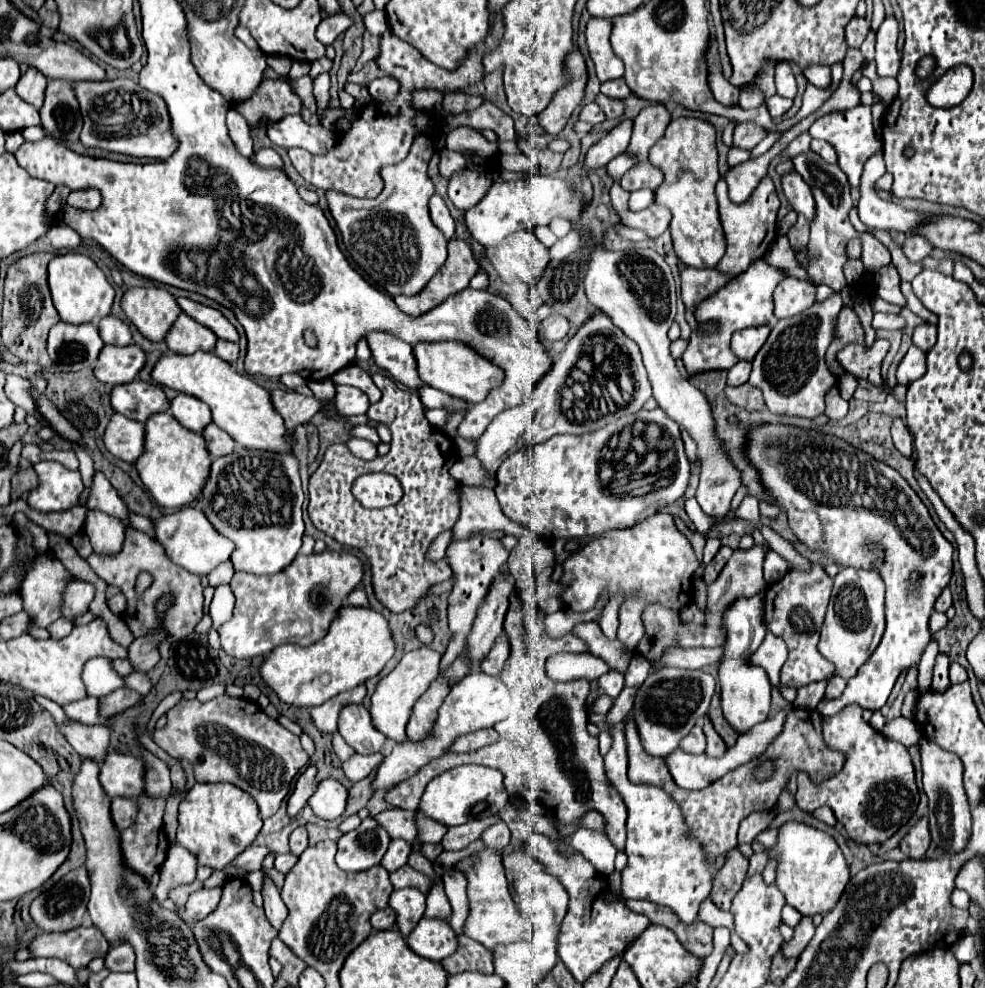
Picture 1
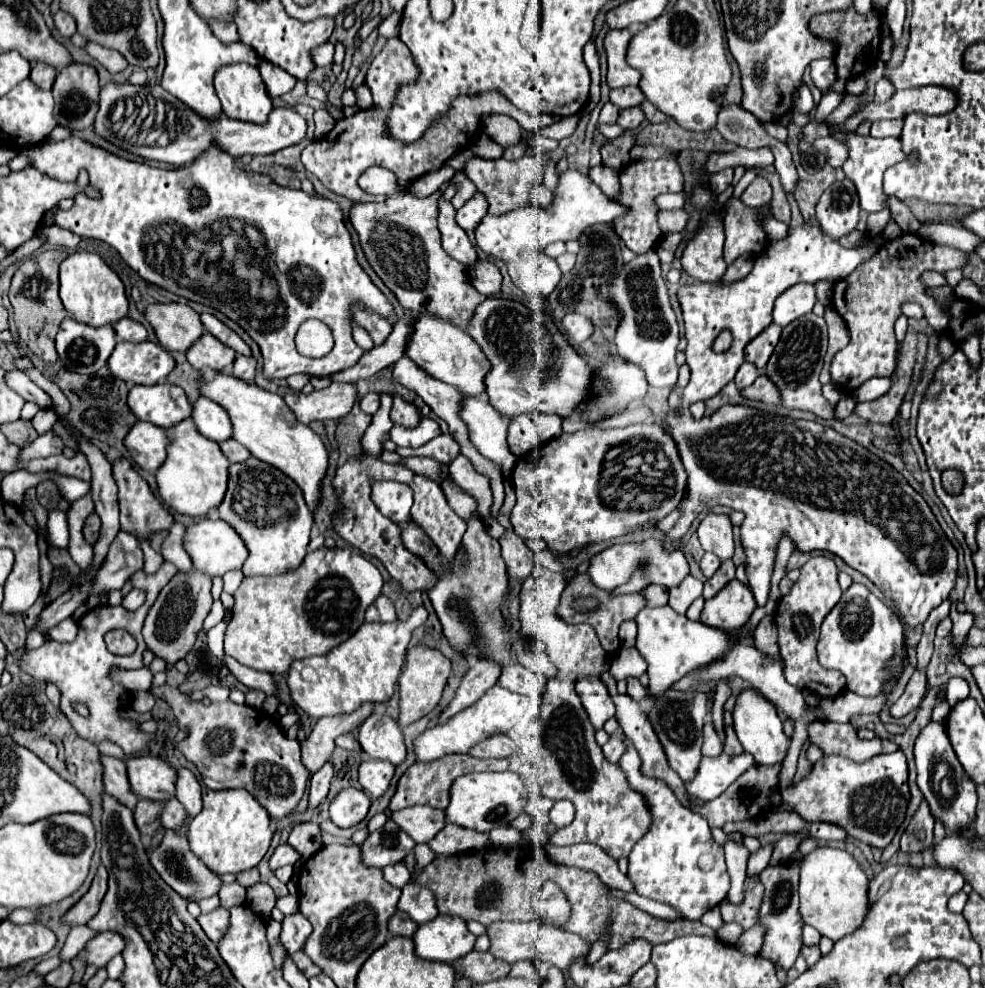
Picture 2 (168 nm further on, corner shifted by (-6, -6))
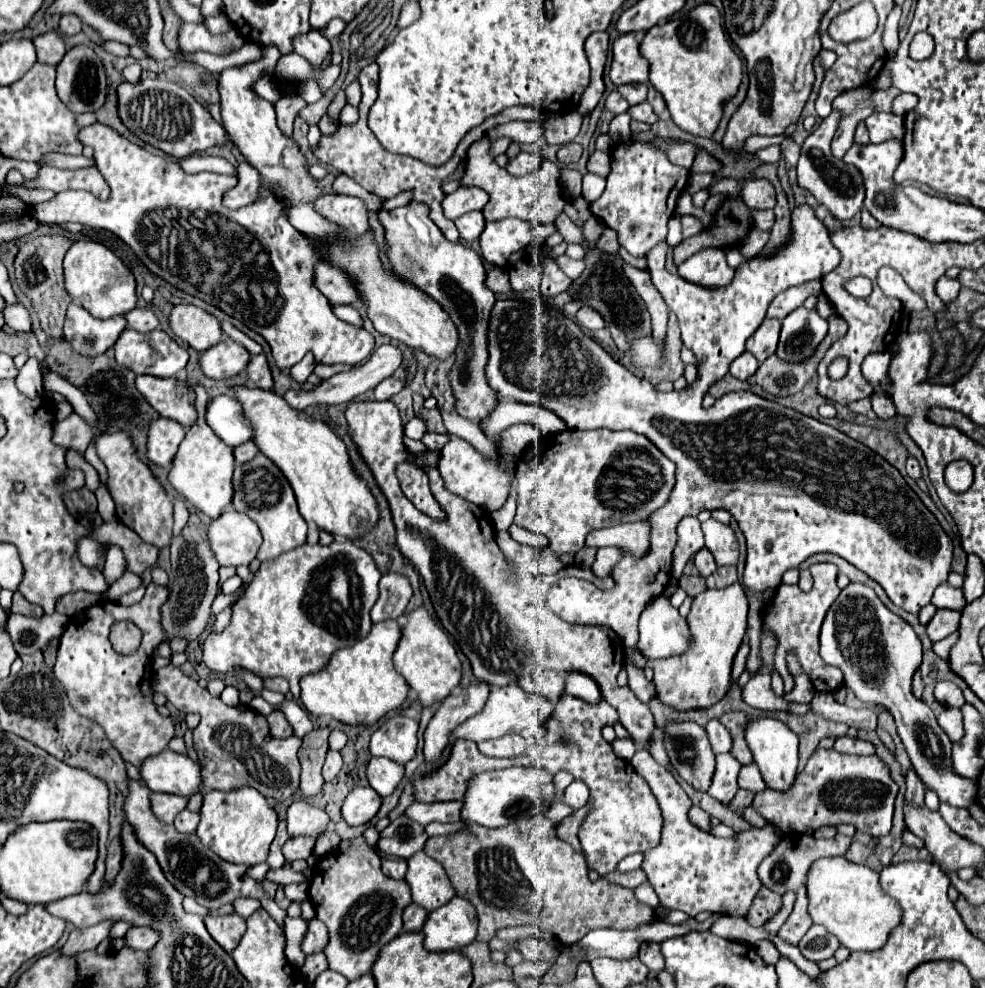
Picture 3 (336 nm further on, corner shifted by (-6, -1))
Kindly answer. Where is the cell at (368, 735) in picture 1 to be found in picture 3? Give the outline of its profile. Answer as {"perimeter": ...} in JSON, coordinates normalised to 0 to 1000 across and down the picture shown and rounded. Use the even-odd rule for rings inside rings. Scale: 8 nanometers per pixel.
{"perimeter":[[[399,725],[391,729],[377,745],[377,763],[391,765],[403,773],[411,773],[421,765],[425,733],[413,725]]]}

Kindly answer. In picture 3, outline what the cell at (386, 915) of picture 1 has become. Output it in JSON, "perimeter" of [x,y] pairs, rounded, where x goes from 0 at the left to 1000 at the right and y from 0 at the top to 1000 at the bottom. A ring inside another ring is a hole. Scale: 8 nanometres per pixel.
{"perimeter":[[[415,915],[409,923],[409,941],[411,943],[423,943],[429,939],[434,931],[434,921],[425,919],[423,915]]]}

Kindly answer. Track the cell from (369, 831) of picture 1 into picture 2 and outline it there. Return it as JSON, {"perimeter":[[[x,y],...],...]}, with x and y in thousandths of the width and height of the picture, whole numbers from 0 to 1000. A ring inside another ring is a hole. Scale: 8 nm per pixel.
{"perimeter":[[[395,829],[385,841],[375,843],[375,847],[366,853],[369,876],[389,880],[397,873],[409,871],[411,865],[419,861],[419,857],[419,849]]]}

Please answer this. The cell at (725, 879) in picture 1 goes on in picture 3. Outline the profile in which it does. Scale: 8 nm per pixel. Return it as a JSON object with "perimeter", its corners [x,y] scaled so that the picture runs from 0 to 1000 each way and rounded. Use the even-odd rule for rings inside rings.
{"perimeter":[[[775,897],[771,901],[771,905],[766,907],[766,911],[762,915],[762,921],[760,921],[756,931],[762,937],[775,937],[791,923],[791,919],[793,919],[793,907]]]}

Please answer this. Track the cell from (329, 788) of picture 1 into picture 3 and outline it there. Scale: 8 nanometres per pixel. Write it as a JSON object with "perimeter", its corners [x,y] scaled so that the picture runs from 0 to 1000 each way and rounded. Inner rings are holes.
{"perimeter":[[[360,796],[348,814],[348,828],[354,836],[373,834],[383,826],[387,818],[387,806],[377,796]]]}

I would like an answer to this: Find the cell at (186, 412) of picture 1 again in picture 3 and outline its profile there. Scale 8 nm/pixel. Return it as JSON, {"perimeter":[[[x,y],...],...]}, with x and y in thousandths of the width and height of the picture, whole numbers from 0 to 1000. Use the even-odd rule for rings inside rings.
{"perimeter":[[[220,401],[212,407],[210,429],[235,453],[257,445],[255,427],[247,421],[247,413],[237,401]]]}

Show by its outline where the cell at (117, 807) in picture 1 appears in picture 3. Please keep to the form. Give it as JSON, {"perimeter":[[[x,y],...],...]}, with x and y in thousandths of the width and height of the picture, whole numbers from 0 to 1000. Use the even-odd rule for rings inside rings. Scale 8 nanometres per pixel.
{"perimeter":[[[153,804],[153,818],[157,822],[157,826],[168,832],[168,834],[176,834],[178,826],[188,820],[190,816],[190,808],[188,806],[178,806],[178,804]]]}

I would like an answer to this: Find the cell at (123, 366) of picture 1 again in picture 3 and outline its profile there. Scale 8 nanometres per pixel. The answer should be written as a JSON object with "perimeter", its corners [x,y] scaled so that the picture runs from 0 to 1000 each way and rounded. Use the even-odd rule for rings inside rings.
{"perimeter":[[[127,332],[115,352],[117,352],[117,364],[121,368],[133,372],[137,379],[153,379],[153,381],[161,381],[161,383],[174,383],[174,381],[184,379],[184,374],[190,370],[190,364],[192,364],[190,354],[184,348],[180,348],[165,334],[141,338],[133,332]]]}

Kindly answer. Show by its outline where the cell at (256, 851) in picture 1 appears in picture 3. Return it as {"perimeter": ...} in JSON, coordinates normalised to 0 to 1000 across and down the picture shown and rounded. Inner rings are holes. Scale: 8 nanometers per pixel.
{"perimeter":[[[304,846],[304,848],[293,848],[287,856],[287,864],[291,870],[302,870],[302,868],[314,868],[320,858],[320,848],[316,846]]]}

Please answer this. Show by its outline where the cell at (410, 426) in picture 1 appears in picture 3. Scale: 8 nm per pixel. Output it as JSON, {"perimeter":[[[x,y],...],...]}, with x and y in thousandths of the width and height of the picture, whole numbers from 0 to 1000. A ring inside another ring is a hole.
{"perimeter":[[[405,470],[403,484],[407,488],[409,500],[421,510],[421,514],[425,514],[429,520],[434,520],[438,524],[444,524],[444,526],[450,524],[450,516],[438,502],[436,484],[427,474],[423,474],[419,470]]]}

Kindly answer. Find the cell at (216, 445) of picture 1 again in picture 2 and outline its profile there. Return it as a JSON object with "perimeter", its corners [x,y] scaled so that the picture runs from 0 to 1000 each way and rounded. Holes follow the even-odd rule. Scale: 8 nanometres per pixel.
{"perimeter":[[[237,444],[224,446],[224,448],[222,448],[222,452],[224,452],[226,461],[228,461],[235,469],[245,469],[245,467],[249,467],[249,465],[255,461],[247,450],[243,450],[243,448],[241,448],[241,446],[237,446]]]}

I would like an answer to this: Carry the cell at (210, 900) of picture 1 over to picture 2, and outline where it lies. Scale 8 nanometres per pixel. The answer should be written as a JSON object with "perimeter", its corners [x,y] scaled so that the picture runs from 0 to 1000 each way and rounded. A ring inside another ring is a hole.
{"perimeter":[[[220,918],[220,920],[214,922],[214,924],[204,924],[204,926],[200,928],[200,932],[202,932],[204,940],[208,942],[208,946],[210,946],[216,954],[220,954],[220,952],[226,948],[226,944],[230,942],[230,938],[232,938],[232,922],[226,920],[226,918]]]}

